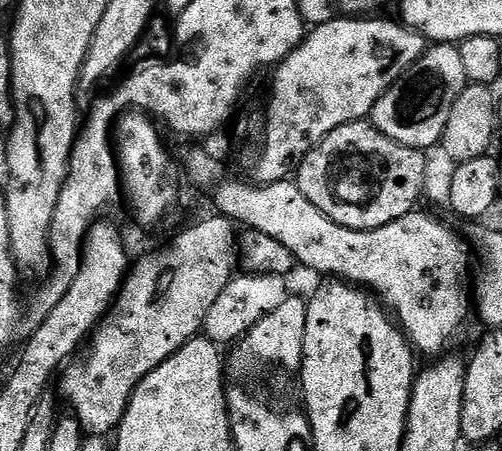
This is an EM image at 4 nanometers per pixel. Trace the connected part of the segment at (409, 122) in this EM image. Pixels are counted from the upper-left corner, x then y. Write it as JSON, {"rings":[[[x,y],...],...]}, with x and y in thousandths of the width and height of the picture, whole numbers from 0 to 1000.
{"rings":[[[863,95],[797,166],[793,182],[753,217],[737,259],[739,273],[755,293],[813,328],[867,330],[888,288],[888,262],[896,262],[904,217],[912,217],[932,186],[914,104]]]}

